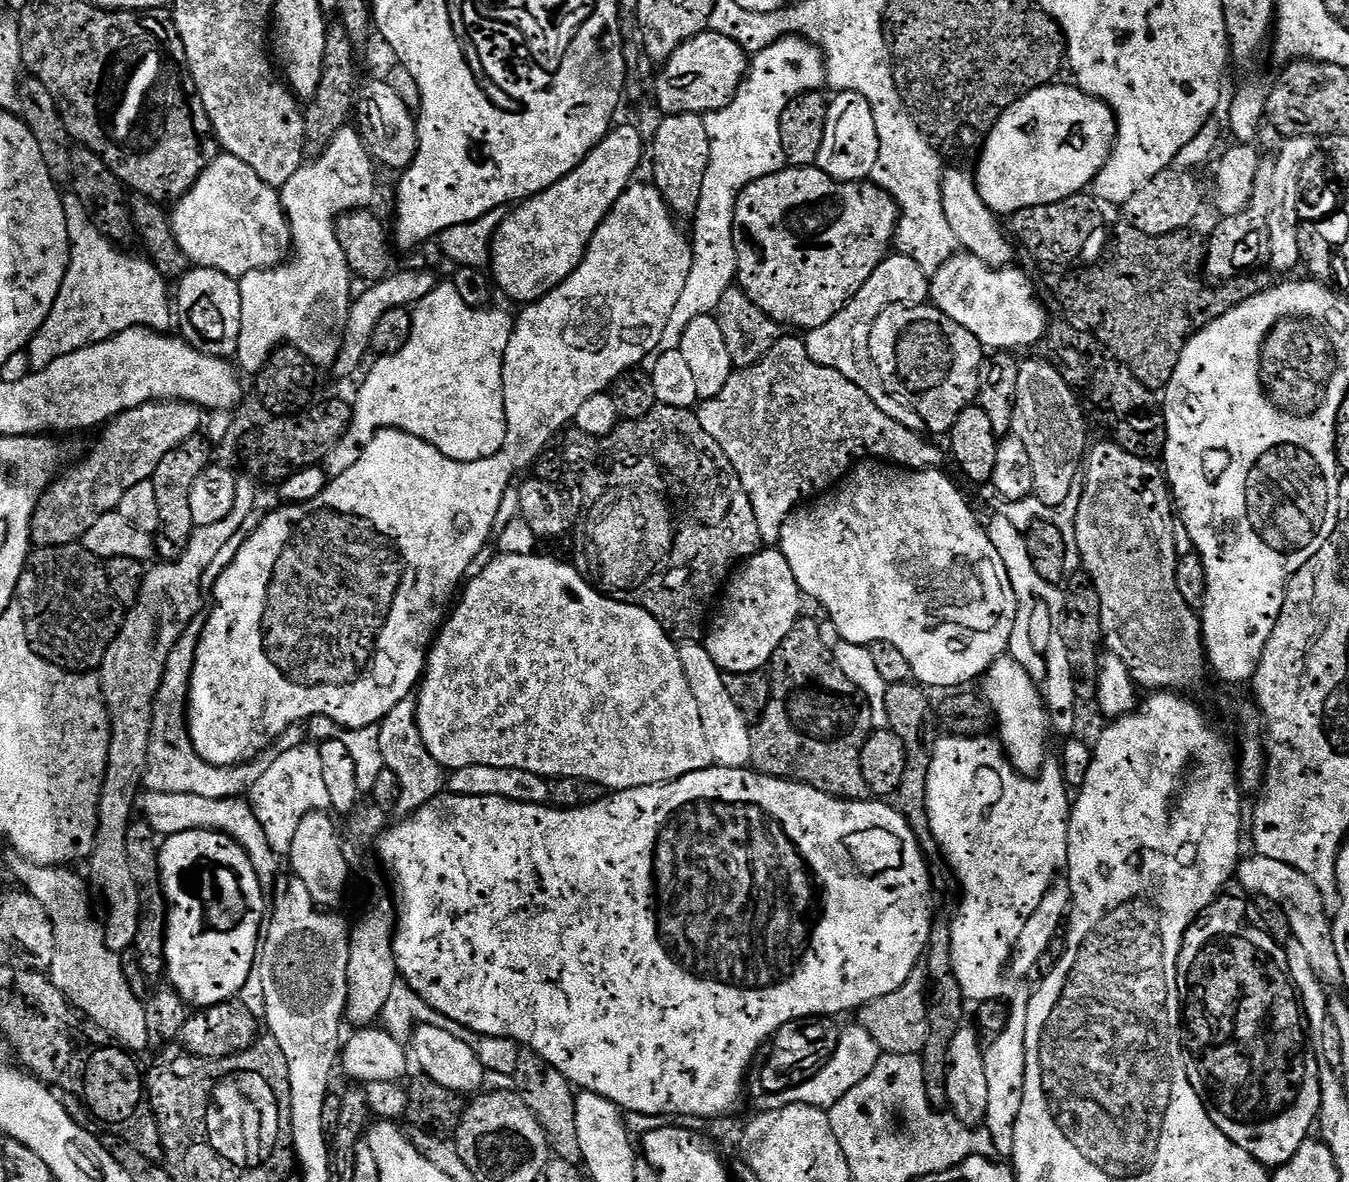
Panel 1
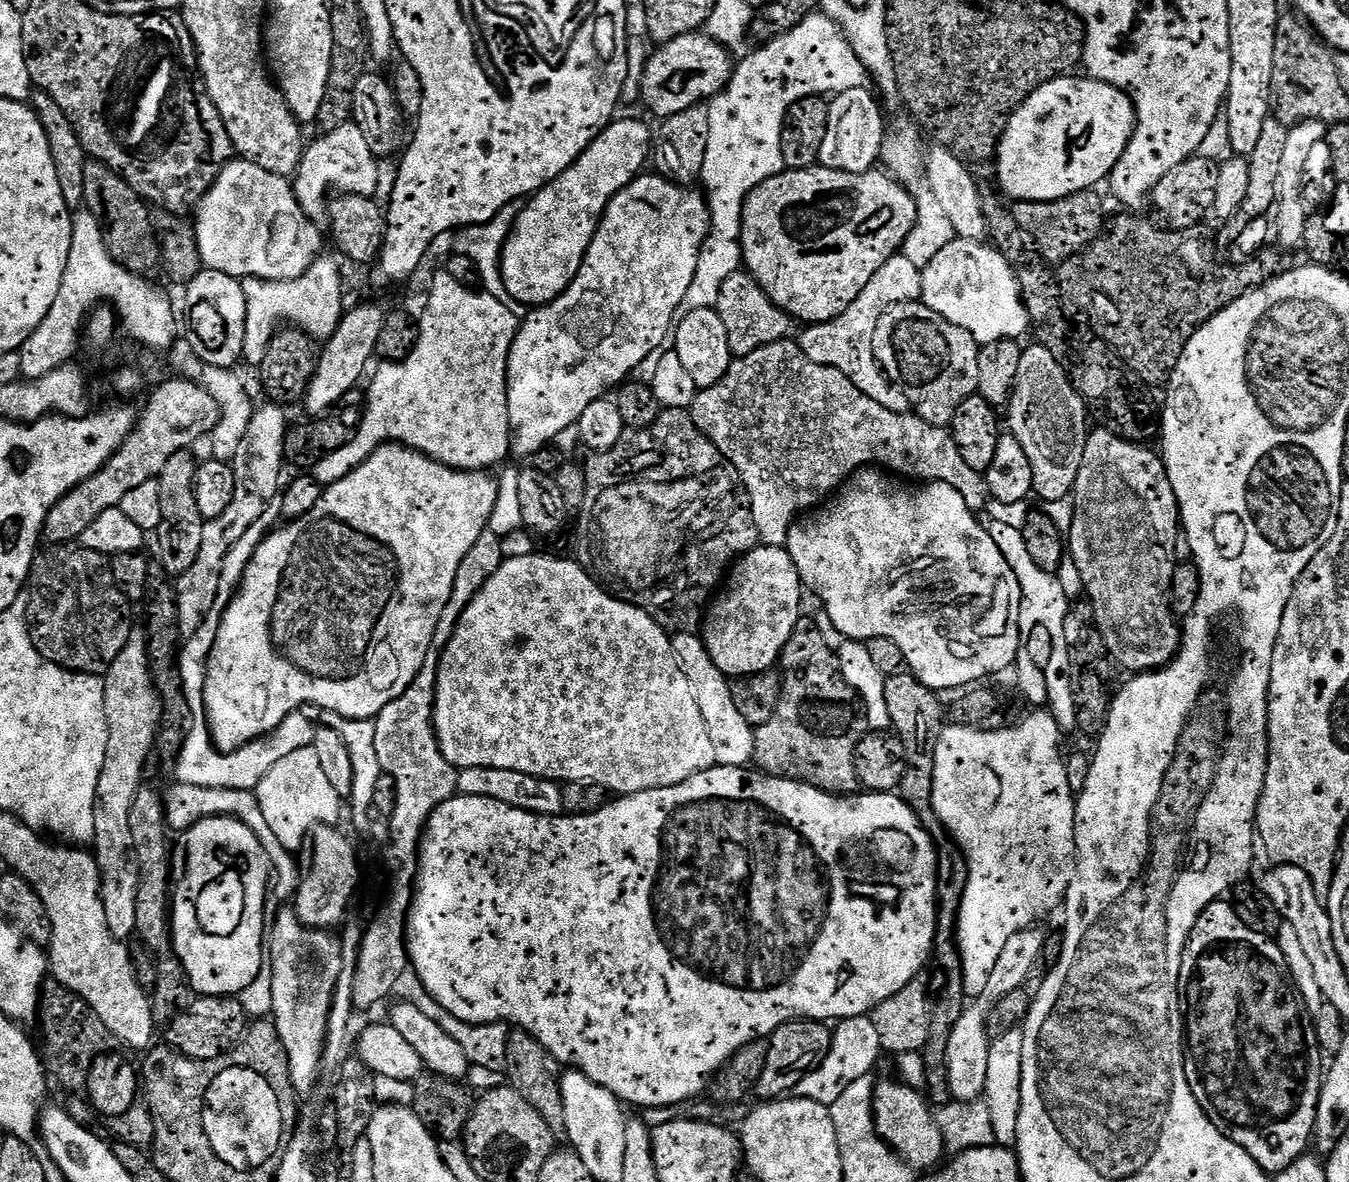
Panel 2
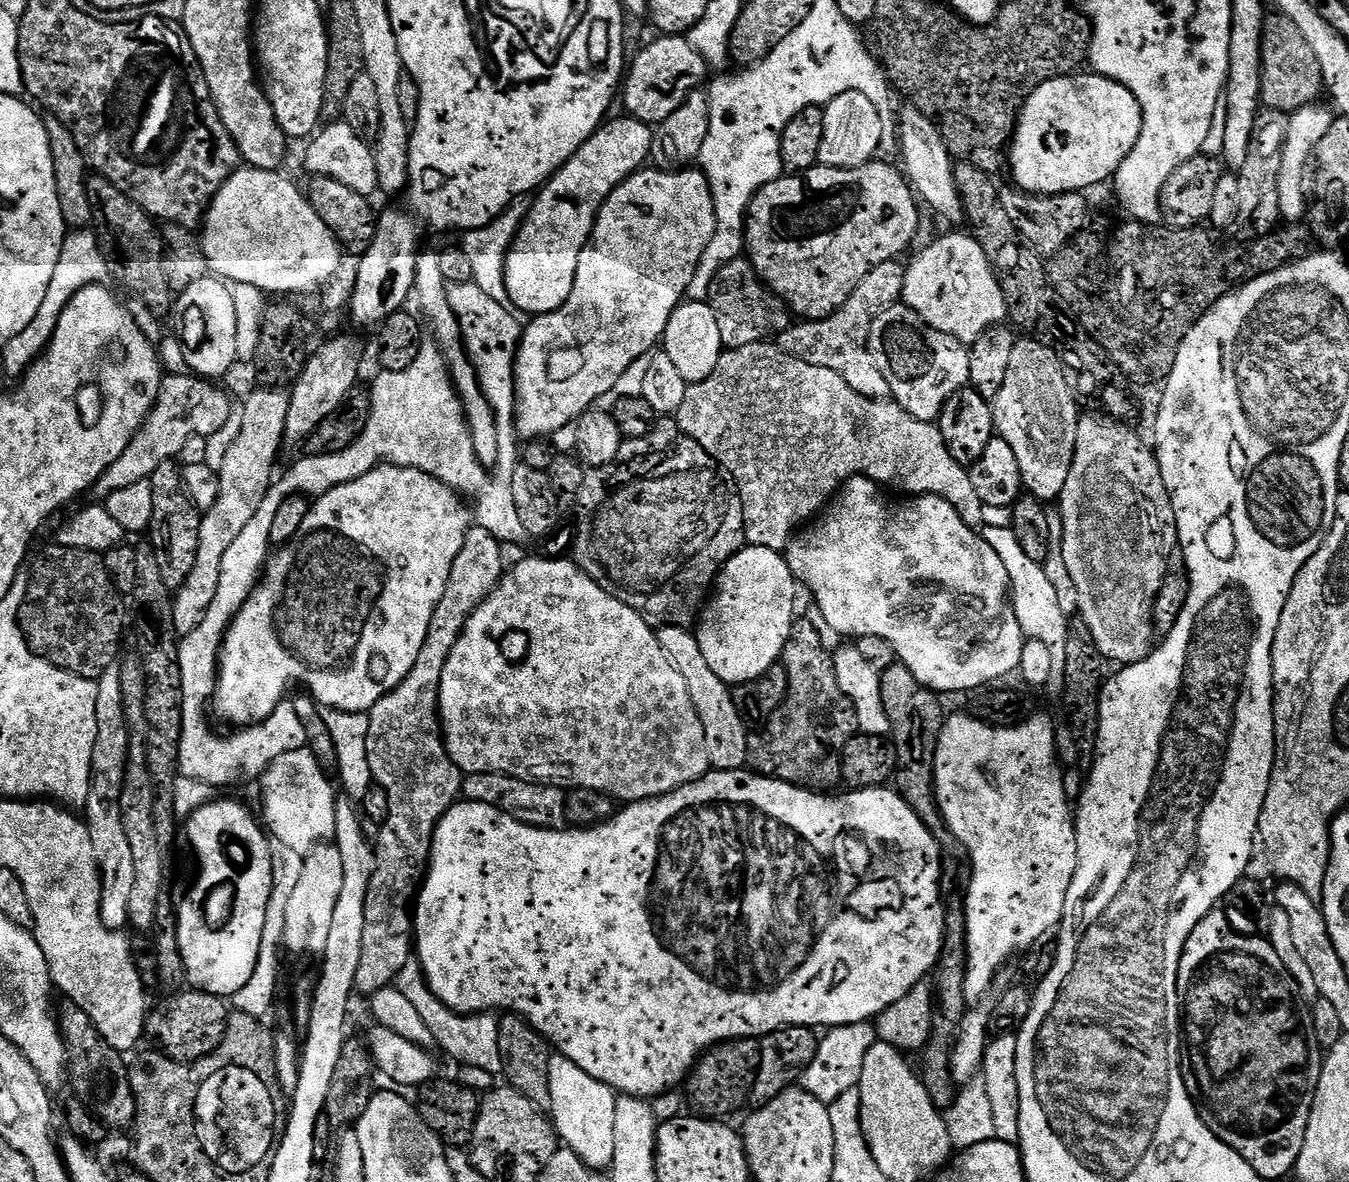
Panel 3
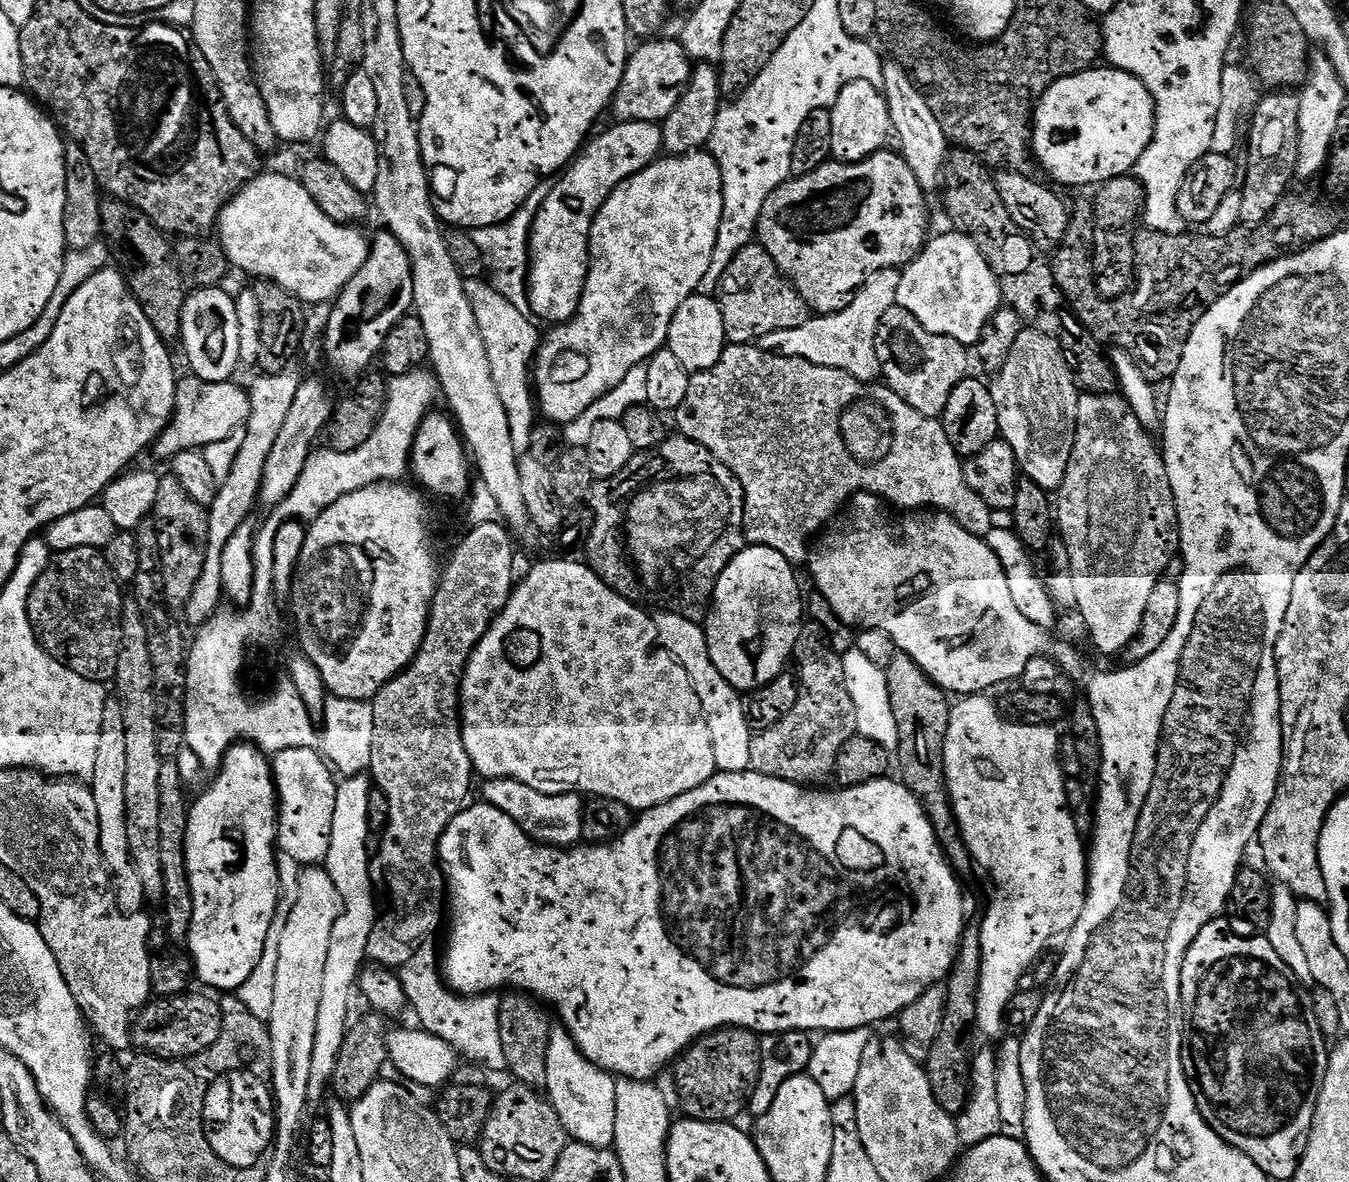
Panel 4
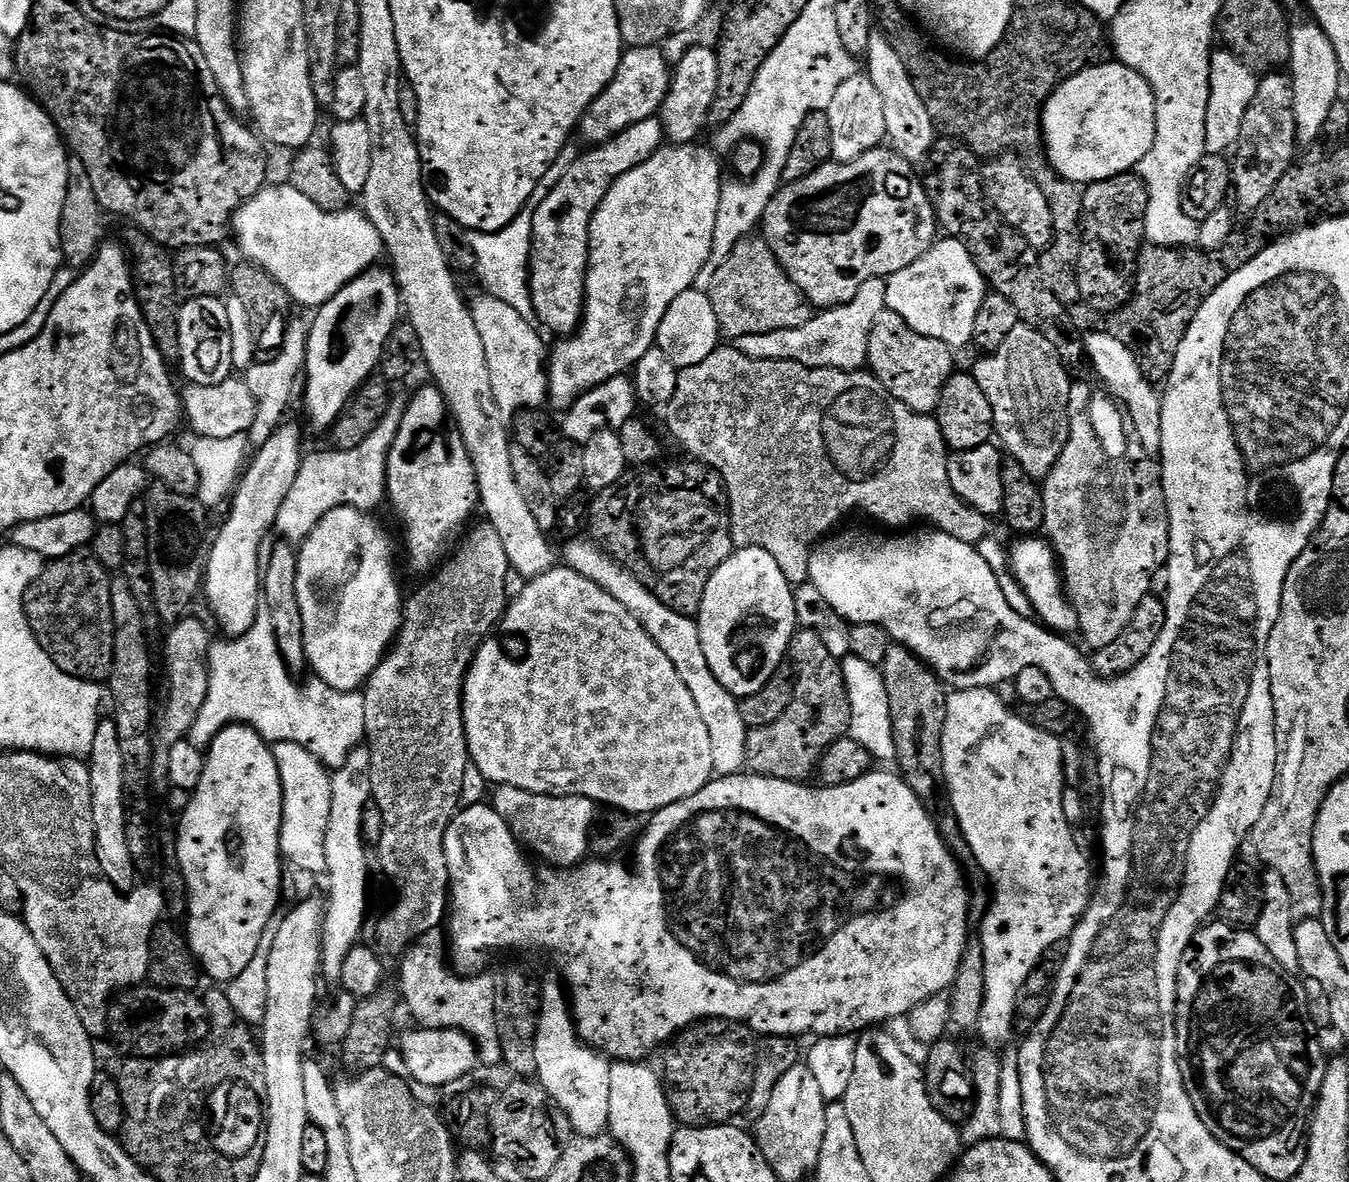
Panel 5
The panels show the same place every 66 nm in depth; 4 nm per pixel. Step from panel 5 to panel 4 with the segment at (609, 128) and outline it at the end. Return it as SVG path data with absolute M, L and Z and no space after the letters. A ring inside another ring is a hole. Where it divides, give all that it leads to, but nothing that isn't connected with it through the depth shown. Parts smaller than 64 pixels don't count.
M652 38L641 43L644 45L629 55L622 80L610 105L610 112L616 115L617 121L641 120L651 124L663 122L680 101L680 94L688 85L694 64L675 39L660 39Z

